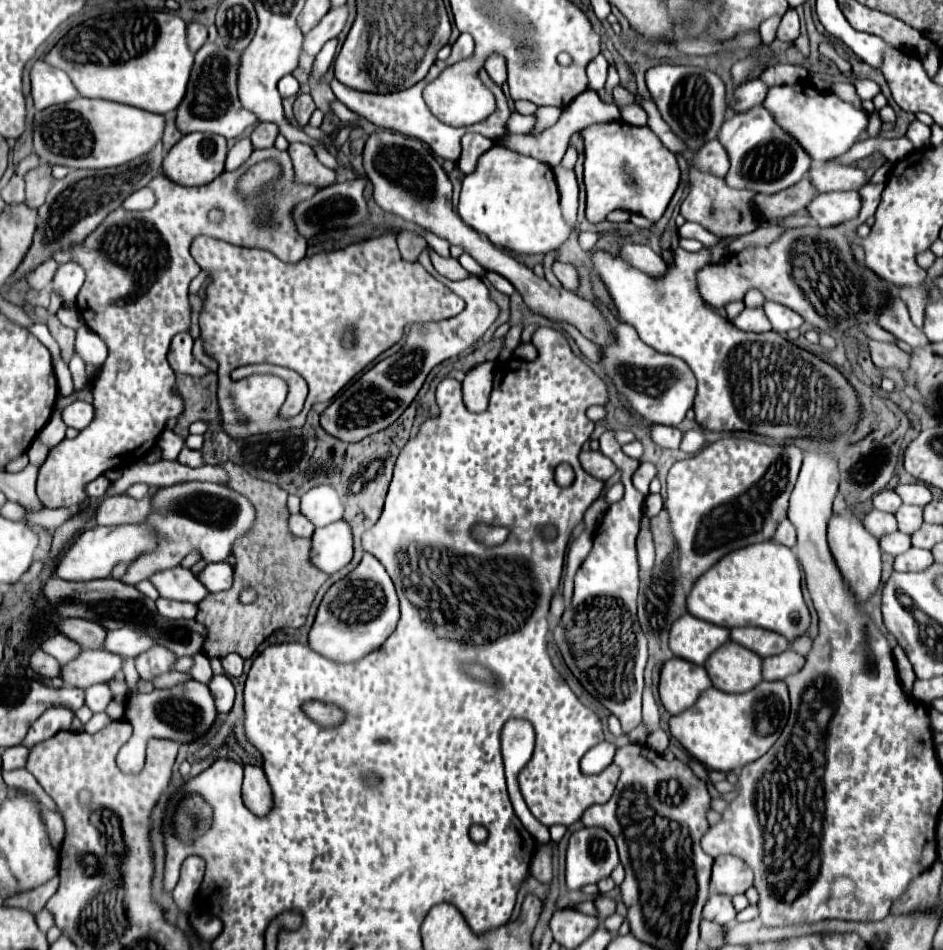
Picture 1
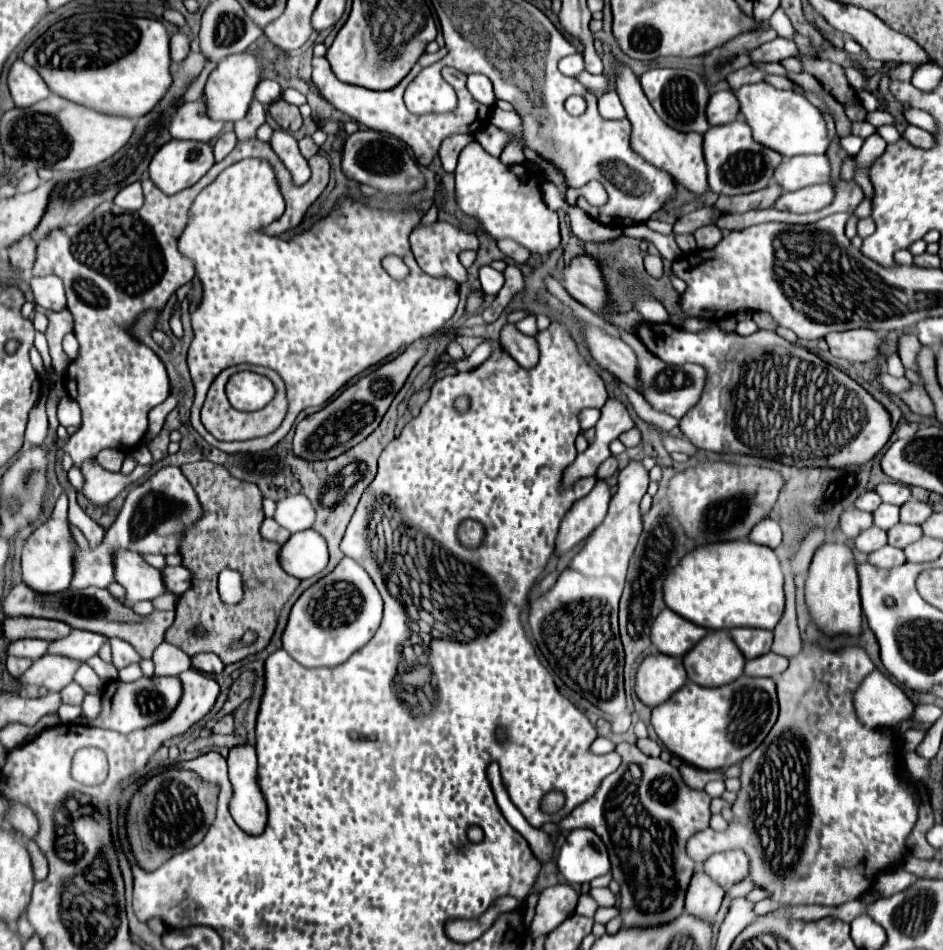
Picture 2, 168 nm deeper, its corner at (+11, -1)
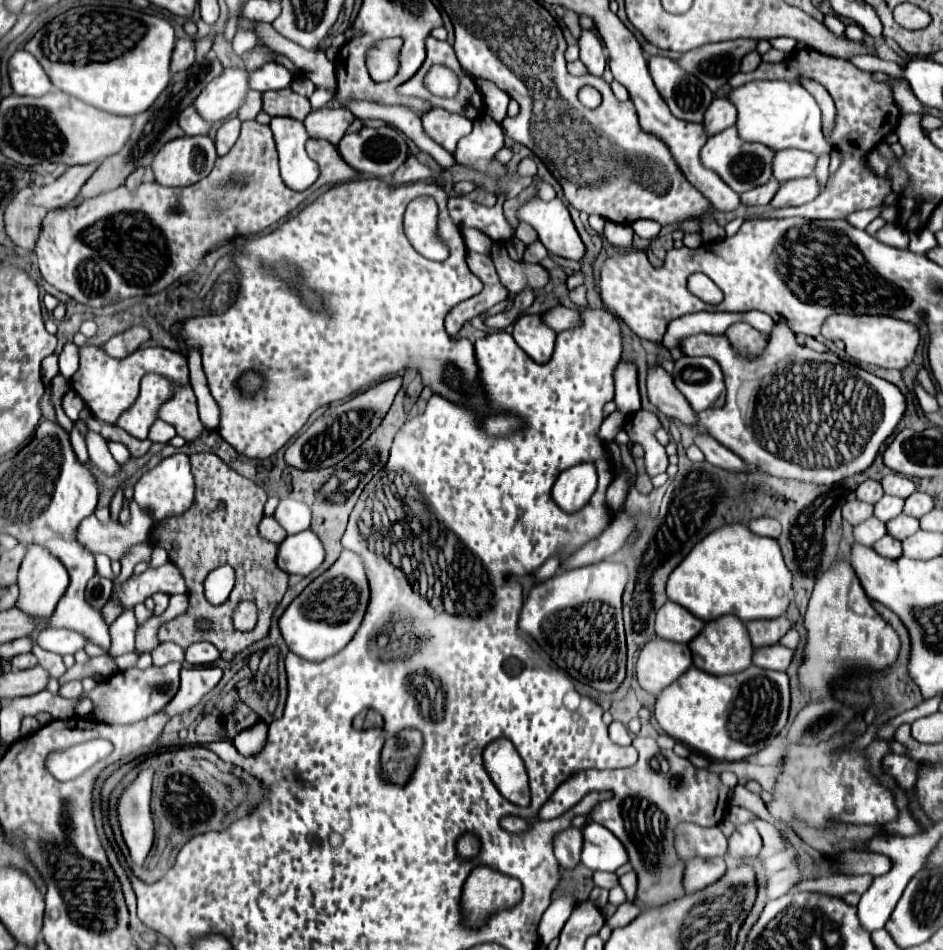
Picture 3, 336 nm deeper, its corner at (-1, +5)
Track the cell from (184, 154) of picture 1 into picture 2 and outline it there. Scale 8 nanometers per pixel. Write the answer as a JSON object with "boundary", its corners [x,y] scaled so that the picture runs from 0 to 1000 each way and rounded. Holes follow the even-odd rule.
{"boundary":[[[180,147],[159,171],[159,189],[174,202],[187,204],[208,194],[227,175],[225,154],[206,147]]]}

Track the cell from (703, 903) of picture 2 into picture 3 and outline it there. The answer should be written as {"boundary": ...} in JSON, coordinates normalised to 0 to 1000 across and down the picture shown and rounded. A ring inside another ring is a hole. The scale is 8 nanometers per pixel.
{"boundary":[[[734,903],[734,907],[727,907],[725,916],[725,935],[730,941],[742,939],[757,928],[761,928],[770,920],[770,909],[768,903],[755,903],[755,905],[744,905],[744,903]]]}

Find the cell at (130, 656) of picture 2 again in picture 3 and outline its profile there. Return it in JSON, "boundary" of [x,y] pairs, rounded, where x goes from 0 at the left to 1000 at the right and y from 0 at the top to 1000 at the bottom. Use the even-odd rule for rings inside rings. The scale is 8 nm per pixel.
{"boundary":[[[134,640],[123,655],[117,659],[117,669],[119,669],[119,680],[115,684],[115,688],[119,693],[136,688],[136,686],[144,686],[142,682],[142,665],[144,665],[144,648],[142,648],[142,640]]]}

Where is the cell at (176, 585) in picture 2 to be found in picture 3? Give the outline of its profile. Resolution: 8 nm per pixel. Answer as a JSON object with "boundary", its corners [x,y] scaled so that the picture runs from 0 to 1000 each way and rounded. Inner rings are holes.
{"boundary":[[[176,592],[168,598],[157,598],[148,606],[140,606],[125,623],[125,629],[131,640],[140,640],[146,634],[153,634],[155,629],[163,627],[165,623],[176,623],[176,625],[197,625],[199,619],[195,615],[193,600]]]}

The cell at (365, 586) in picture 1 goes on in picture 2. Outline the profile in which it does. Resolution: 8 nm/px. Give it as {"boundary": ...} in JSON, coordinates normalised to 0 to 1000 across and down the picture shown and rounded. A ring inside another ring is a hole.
{"boundary":[[[363,587],[350,604],[322,621],[312,634],[299,665],[299,682],[320,701],[356,701],[367,697],[397,669],[403,653],[405,629],[394,608],[380,592]]]}

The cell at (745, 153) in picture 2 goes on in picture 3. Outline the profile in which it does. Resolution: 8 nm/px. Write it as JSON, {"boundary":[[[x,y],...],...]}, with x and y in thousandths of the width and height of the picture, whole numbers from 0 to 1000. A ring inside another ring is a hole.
{"boundary":[[[776,133],[776,135],[770,135],[770,137],[751,145],[751,149],[747,152],[747,158],[742,160],[742,168],[747,171],[747,175],[757,179],[778,202],[787,204],[791,200],[812,194],[819,187],[821,162],[823,160],[810,152],[800,152],[800,149],[787,147],[783,143],[780,133]]]}

